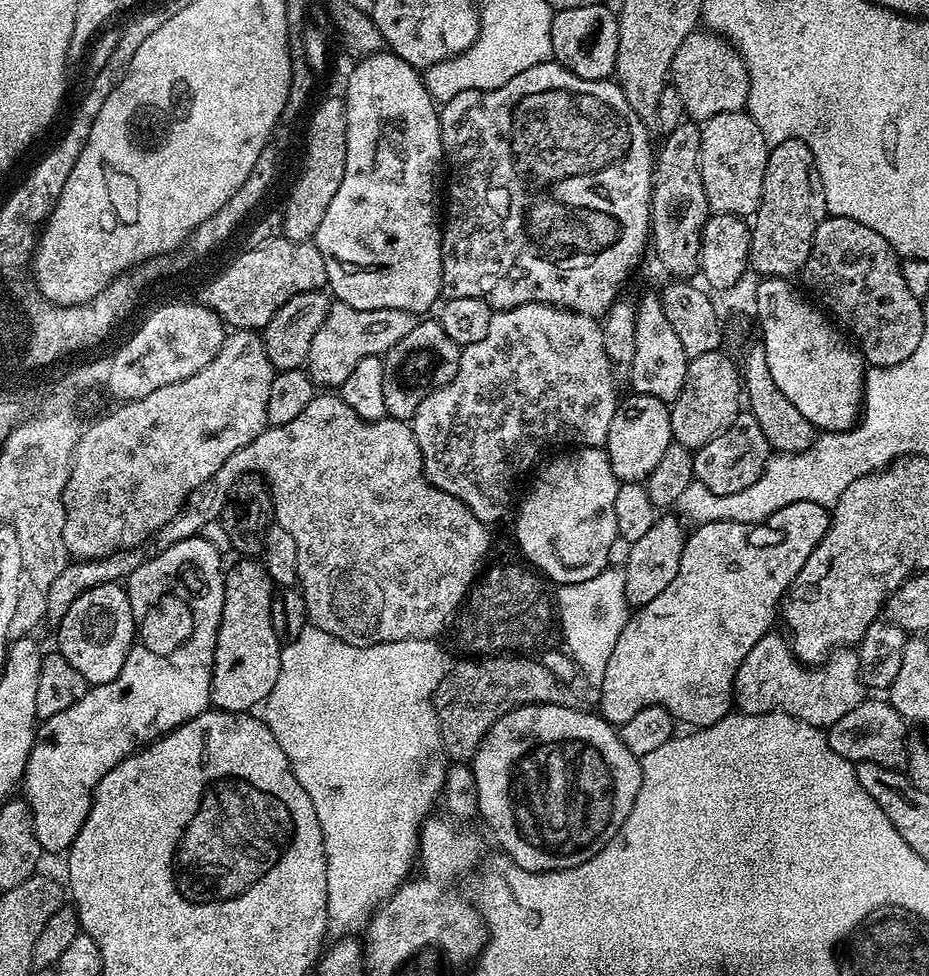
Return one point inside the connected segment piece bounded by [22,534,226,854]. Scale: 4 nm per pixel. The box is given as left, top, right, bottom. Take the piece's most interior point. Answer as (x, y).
(176, 598)

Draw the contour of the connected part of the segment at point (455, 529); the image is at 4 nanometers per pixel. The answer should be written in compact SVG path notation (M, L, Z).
M318 394L310 406L306 406L306 410L294 418L294 422L265 428L261 436L254 438L254 442L230 454L229 460L233 463L236 477L245 474L259 474L263 477L272 494L275 523L294 534L294 542L298 546L298 587L304 593L308 619L315 627L347 644L366 646L398 640L431 640L439 637L439 632L447 626L451 616L453 619L457 615L481 571L480 563L488 552L489 529L458 498L428 483L428 476L424 473L424 459L412 433L411 423L391 418L363 420L339 394Z

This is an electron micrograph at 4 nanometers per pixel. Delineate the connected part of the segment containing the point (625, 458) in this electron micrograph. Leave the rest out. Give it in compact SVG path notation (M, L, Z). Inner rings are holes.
M631 394L619 401L614 418L610 422L610 434L606 451L610 466L621 482L644 482L662 462L662 454L672 445L671 407L653 396Z

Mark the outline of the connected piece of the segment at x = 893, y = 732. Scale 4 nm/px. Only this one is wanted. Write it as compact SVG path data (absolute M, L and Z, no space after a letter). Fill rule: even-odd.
M865 698L861 704L854 706L854 710L850 710L850 714L842 714L842 718L838 718L838 722L834 722L832 727L827 729L826 735L828 745L838 754L842 754L842 758L856 764L878 762L878 766L900 770L908 762L908 731L910 728L904 717L892 708L887 699Z

